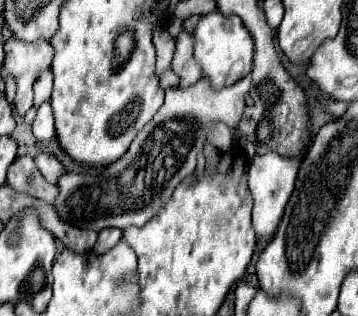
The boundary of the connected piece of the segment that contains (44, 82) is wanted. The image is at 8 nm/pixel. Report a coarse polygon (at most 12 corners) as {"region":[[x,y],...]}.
{"region":[[40,73],[34,85],[34,107],[50,101],[52,73]]}

